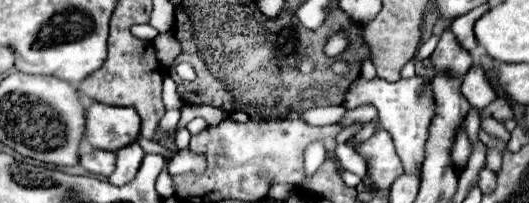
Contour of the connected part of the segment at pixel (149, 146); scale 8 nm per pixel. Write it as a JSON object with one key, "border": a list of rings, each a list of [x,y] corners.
{"border":[[[140,138],[138,144],[144,148],[144,152],[156,152],[156,154],[162,154],[162,156],[168,156],[168,158],[174,158],[176,156],[176,152],[170,152],[170,150],[162,148],[158,142],[150,142],[146,138]]]}

